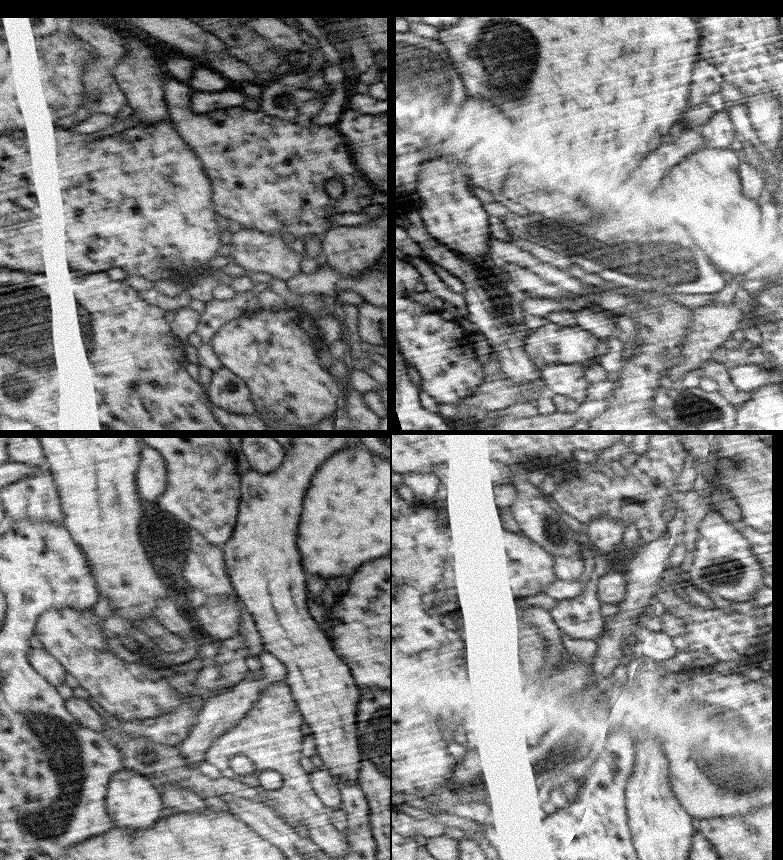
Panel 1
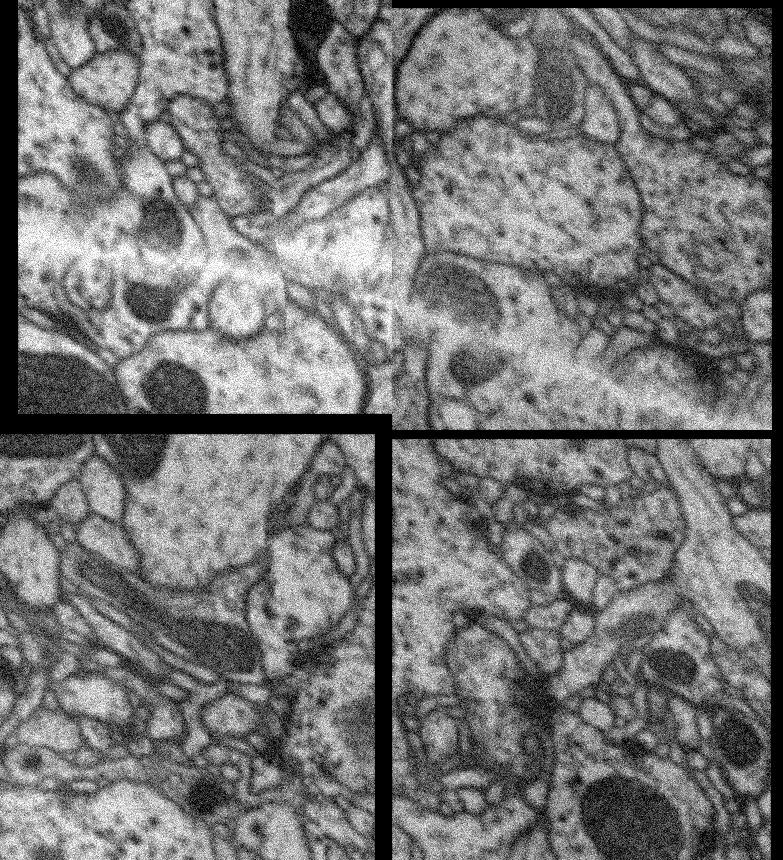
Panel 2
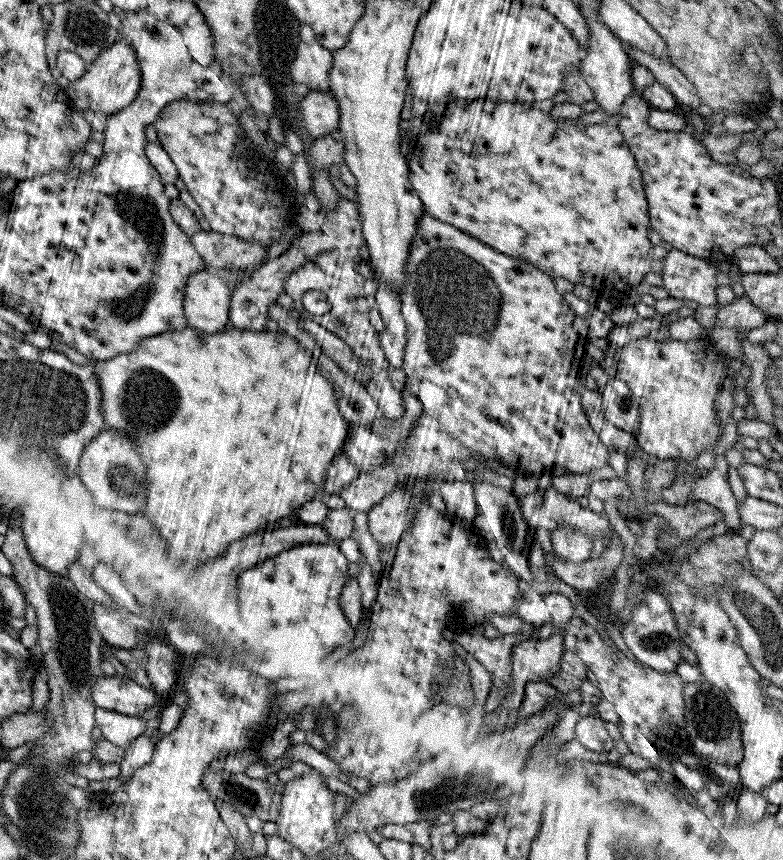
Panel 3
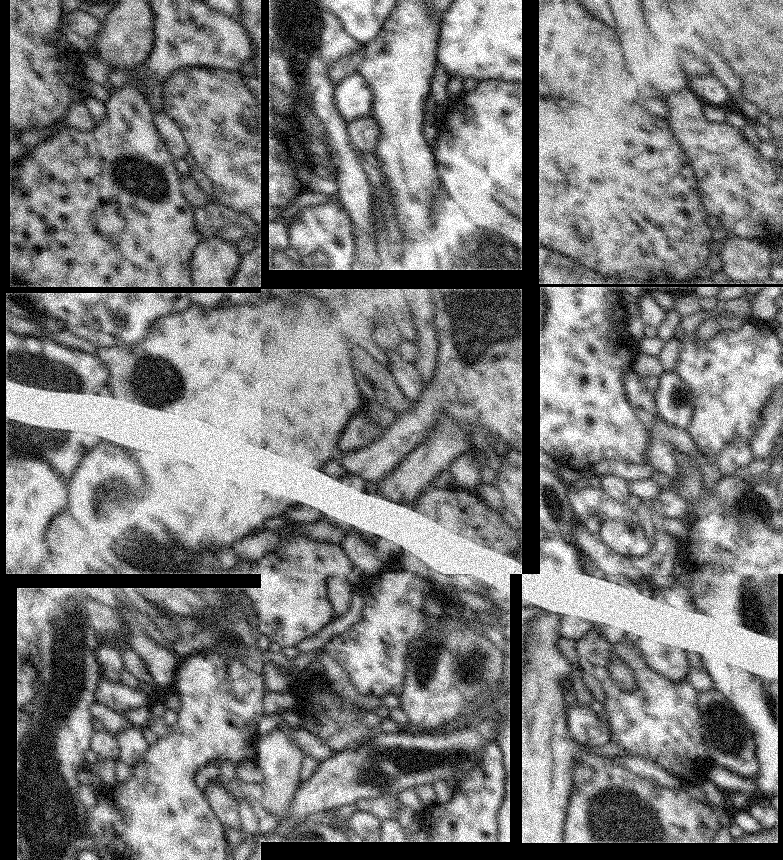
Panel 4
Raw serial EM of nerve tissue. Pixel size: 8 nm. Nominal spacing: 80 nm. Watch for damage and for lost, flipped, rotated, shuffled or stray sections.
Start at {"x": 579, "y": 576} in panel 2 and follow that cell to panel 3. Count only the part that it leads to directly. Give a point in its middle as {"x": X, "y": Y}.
{"x": 571, "y": 545}

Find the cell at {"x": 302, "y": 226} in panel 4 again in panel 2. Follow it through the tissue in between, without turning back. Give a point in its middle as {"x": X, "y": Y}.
{"x": 350, "y": 243}

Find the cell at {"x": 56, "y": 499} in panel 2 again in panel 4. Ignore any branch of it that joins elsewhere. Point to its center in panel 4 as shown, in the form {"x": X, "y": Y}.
{"x": 65, "y": 535}

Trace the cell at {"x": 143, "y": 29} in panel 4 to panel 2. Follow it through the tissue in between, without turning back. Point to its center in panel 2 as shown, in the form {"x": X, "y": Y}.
{"x": 110, "y": 80}

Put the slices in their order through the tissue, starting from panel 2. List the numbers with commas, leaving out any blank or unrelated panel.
2, 1, 3, 4

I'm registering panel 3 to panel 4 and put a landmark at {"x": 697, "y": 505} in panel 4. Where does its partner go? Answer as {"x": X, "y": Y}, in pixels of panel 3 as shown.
{"x": 645, "y": 505}

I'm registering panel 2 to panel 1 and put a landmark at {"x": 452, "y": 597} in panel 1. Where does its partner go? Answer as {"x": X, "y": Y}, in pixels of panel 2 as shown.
{"x": 465, "y": 598}

